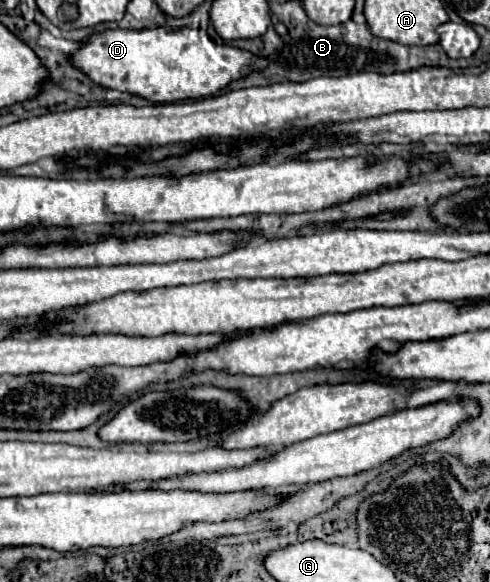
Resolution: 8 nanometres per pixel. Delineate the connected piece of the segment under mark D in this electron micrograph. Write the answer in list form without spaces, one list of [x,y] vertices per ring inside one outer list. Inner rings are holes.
[[[169,26],[151,28],[151,30],[115,28],[115,30],[105,30],[105,32],[93,32],[87,40],[83,40],[77,52],[69,54],[69,62],[73,68],[83,72],[91,82],[103,88],[141,96],[153,104],[171,104],[171,102],[181,102],[181,100],[197,100],[197,98],[215,96],[219,88],[225,88],[229,82],[241,76],[243,66],[249,66],[251,70],[257,70],[257,66],[261,66],[261,58],[255,58],[249,52],[227,46],[227,44],[215,44],[203,30],[169,28]]]

